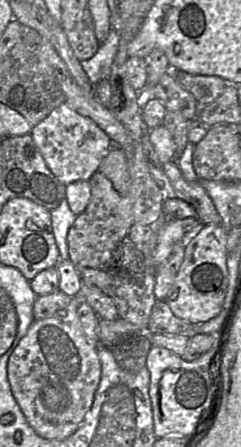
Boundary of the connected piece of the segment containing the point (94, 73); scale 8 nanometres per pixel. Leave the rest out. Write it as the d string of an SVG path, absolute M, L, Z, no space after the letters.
M111 29L108 38L101 44L98 52L91 59L80 61L92 85L95 86L101 79L109 79L120 38L121 31Z

